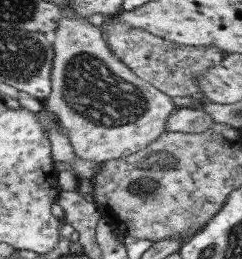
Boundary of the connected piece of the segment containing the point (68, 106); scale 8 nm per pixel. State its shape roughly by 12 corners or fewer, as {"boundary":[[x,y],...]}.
{"boundary":[[63,16],[44,110],[76,158],[146,148],[178,109]]}

